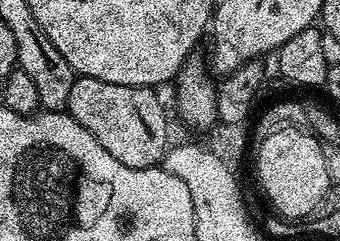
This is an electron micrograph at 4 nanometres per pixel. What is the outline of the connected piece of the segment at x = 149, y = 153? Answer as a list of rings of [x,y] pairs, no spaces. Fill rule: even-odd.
[[[78,75],[71,86],[67,112],[97,139],[99,146],[103,146],[111,158],[123,162],[123,166],[155,168],[162,163],[162,156],[170,143],[169,120],[155,93],[153,88],[119,86],[99,78]]]

